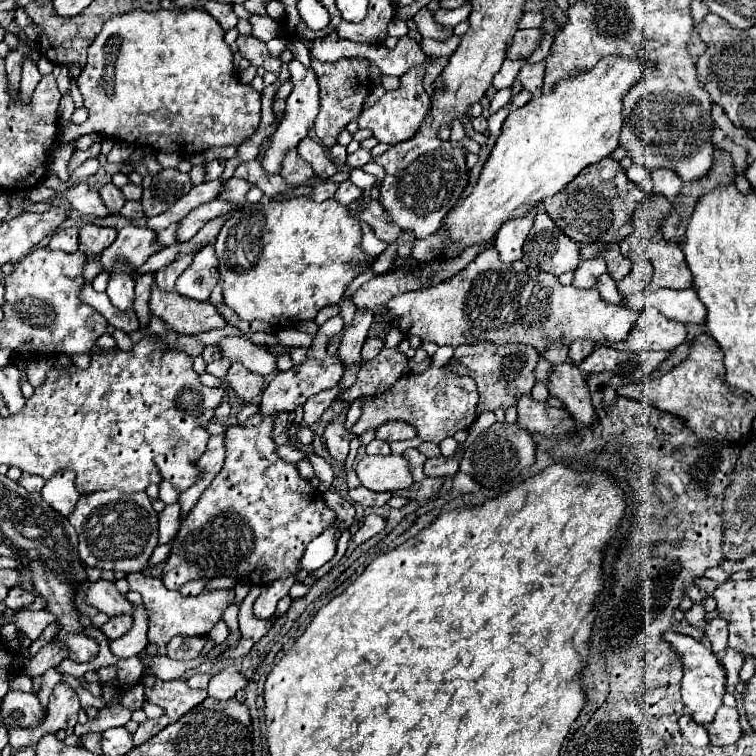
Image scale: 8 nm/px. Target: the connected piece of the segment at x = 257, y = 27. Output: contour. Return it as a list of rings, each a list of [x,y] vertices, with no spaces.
[[[253,15],[251,17],[251,25],[253,25],[253,35],[259,39],[259,41],[269,41],[269,39],[275,39],[277,37],[277,21],[271,19],[271,17],[259,17],[259,15]]]

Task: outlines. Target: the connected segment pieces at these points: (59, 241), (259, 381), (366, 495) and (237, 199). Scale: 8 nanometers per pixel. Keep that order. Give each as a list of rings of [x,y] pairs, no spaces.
[[[77,227],[59,229],[49,241],[49,249],[53,249],[53,251],[61,249],[65,253],[75,253],[77,251]]]
[[[241,363],[231,365],[231,369],[225,377],[225,383],[229,383],[229,387],[245,401],[251,401],[251,399],[259,397],[263,387],[265,387],[265,379],[247,371]]]
[[[357,487],[357,489],[349,489],[349,497],[351,501],[363,507],[381,507],[391,499],[391,493],[373,493],[365,487]]]
[[[229,179],[227,181],[227,189],[223,195],[219,195],[219,199],[225,199],[225,201],[233,201],[233,203],[239,203],[239,205],[245,205],[245,193],[251,189],[251,185],[247,181],[237,181],[237,179]]]

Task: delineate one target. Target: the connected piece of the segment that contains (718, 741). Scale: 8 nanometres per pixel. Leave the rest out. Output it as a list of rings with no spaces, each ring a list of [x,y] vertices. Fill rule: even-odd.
[[[721,705],[715,713],[715,721],[705,725],[705,729],[711,735],[711,745],[733,745],[741,737],[737,709]]]

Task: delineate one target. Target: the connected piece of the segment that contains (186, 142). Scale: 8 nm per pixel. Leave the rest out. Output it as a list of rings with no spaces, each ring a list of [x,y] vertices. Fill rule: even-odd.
[[[187,5],[183,9],[159,9],[153,13],[147,13],[143,9],[133,9],[125,15],[117,15],[111,17],[103,31],[97,35],[97,39],[91,43],[91,47],[87,49],[87,65],[83,67],[81,75],[79,75],[79,91],[83,93],[85,99],[85,109],[89,111],[89,119],[87,125],[93,133],[101,133],[101,135],[109,135],[115,137],[119,141],[131,143],[131,145],[147,145],[155,151],[179,151],[179,155],[183,157],[191,157],[195,153],[203,153],[211,147],[225,147],[225,145],[233,145],[239,147],[243,141],[247,141],[259,127],[259,119],[261,119],[261,93],[257,93],[253,87],[249,85],[241,85],[233,67],[233,53],[229,49],[229,45],[223,39],[225,31],[221,29],[221,25],[201,7],[201,5]]]

